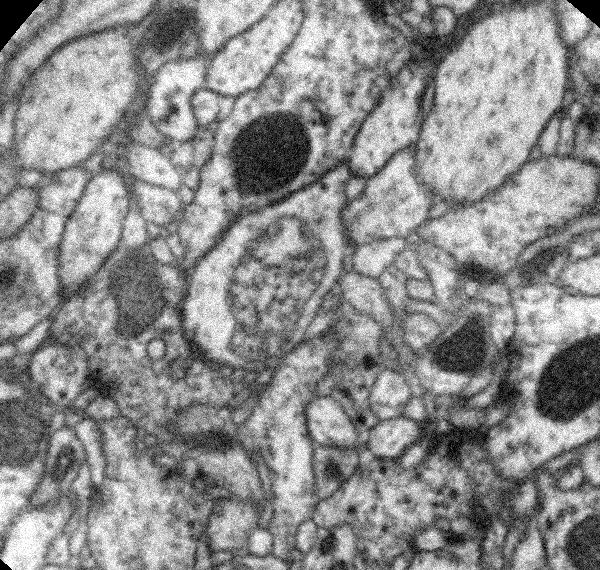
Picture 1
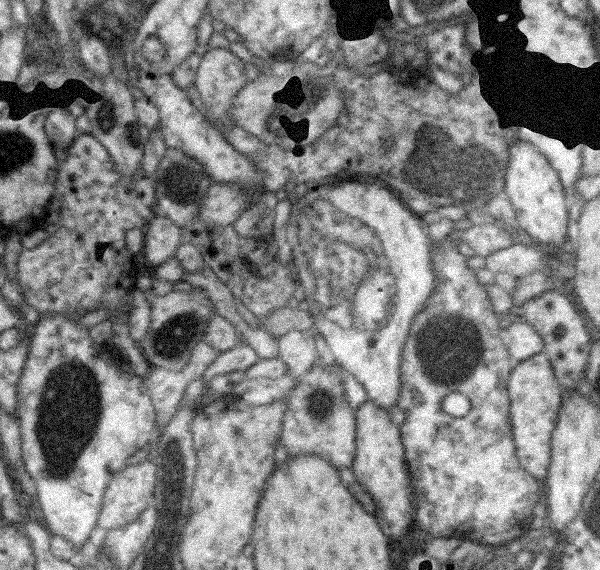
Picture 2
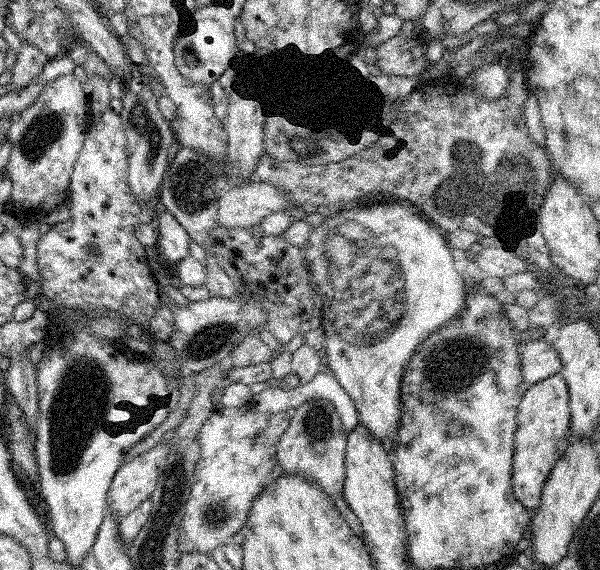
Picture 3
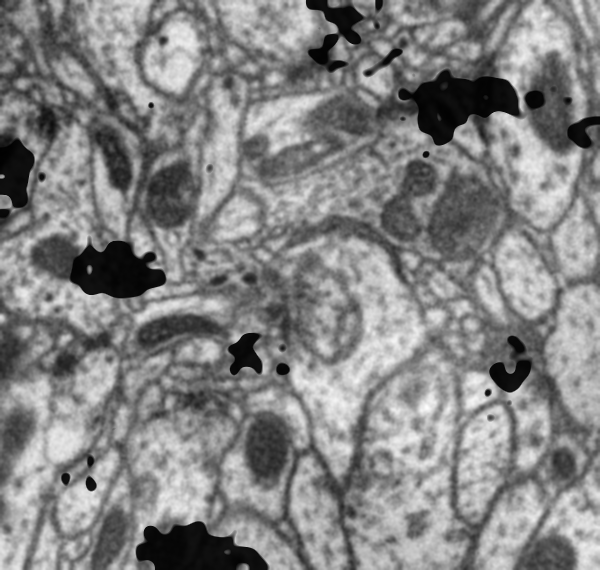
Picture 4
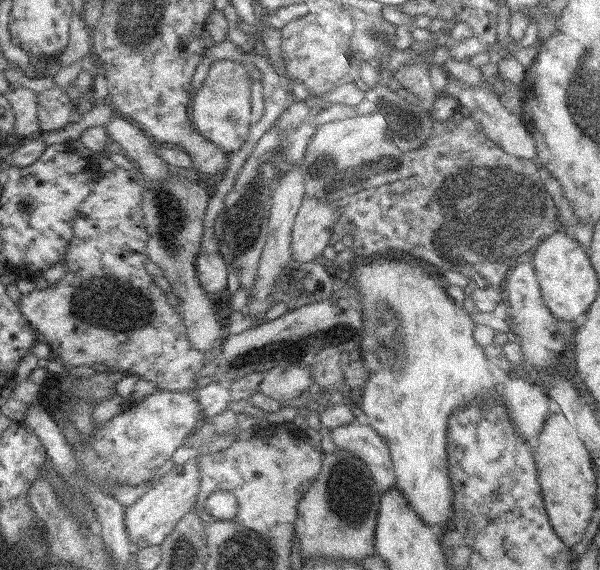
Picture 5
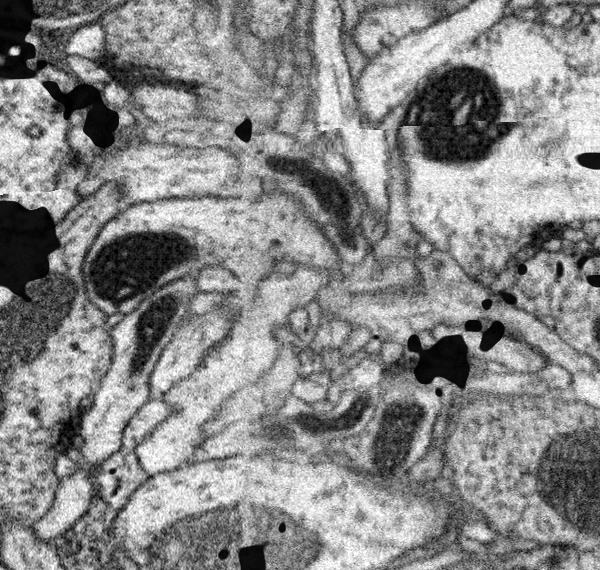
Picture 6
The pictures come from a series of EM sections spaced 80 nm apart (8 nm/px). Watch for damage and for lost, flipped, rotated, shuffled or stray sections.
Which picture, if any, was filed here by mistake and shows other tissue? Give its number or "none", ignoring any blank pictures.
6

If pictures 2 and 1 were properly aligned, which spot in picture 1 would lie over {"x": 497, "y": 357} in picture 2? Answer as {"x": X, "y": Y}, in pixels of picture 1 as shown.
{"x": 241, "y": 112}

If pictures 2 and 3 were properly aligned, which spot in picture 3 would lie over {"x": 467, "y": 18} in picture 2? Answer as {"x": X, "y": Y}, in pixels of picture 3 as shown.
{"x": 506, "y": 23}

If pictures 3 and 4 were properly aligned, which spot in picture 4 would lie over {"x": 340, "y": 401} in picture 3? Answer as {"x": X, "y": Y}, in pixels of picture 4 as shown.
{"x": 293, "y": 414}

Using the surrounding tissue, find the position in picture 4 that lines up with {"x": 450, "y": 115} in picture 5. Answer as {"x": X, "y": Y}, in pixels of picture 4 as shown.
{"x": 410, "y": 116}

